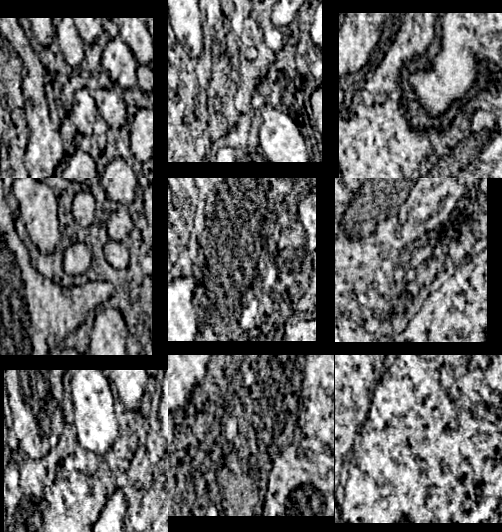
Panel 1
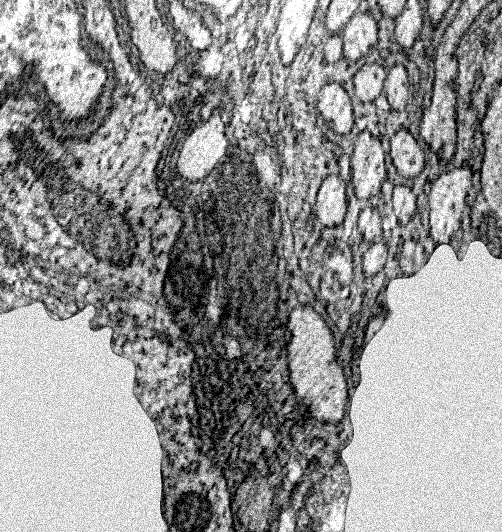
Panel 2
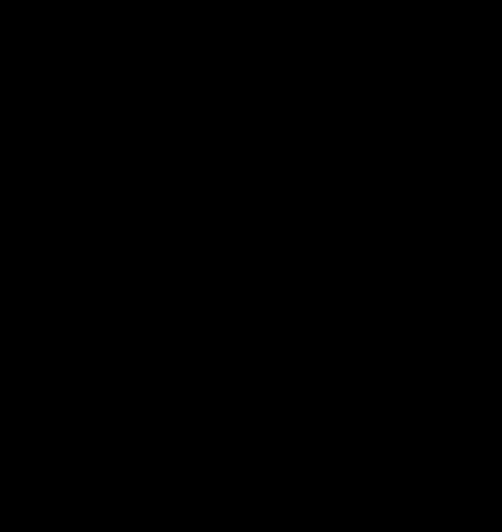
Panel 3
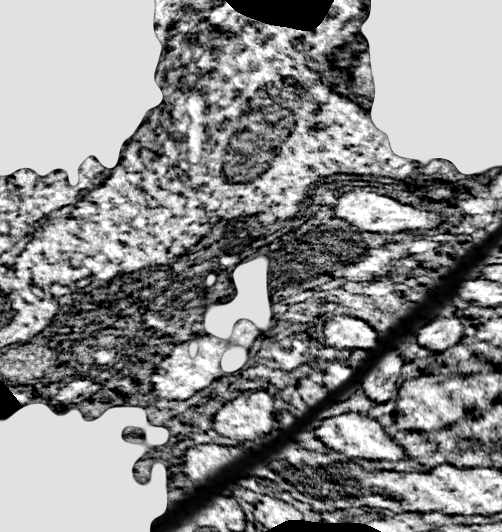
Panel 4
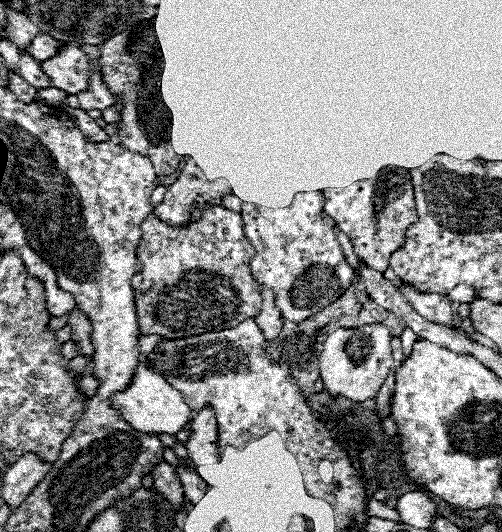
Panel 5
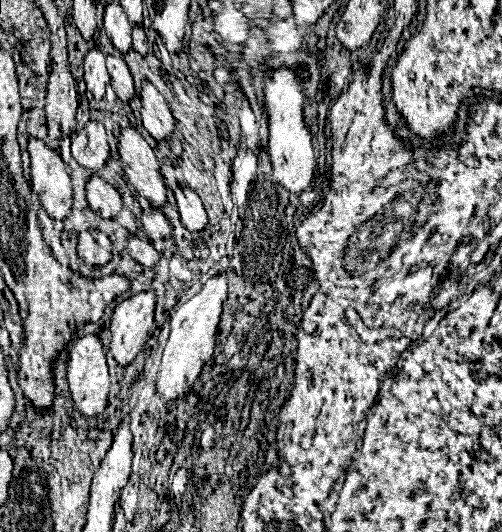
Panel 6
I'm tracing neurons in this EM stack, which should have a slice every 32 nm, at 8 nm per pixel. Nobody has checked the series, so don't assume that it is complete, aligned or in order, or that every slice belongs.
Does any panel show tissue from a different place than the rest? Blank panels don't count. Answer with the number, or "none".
5

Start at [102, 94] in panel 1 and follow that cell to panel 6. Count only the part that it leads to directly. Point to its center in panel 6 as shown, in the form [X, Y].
[121, 78]

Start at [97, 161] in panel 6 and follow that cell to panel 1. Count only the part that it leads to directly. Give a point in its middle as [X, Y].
[79, 177]

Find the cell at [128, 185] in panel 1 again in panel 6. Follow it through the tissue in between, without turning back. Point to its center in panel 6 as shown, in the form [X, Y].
[138, 155]

